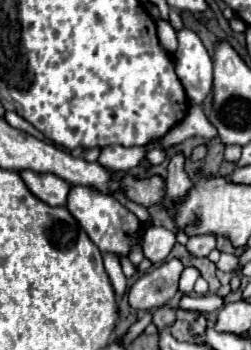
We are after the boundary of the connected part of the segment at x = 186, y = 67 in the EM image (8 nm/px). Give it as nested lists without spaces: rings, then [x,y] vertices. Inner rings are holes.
[[[196,33],[178,35],[176,75],[186,89],[186,97],[192,105],[202,105],[202,101],[212,93],[212,57],[202,45]]]

